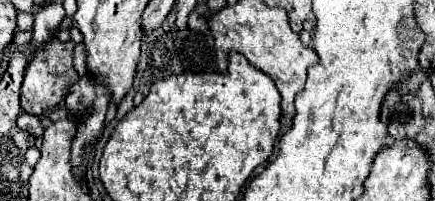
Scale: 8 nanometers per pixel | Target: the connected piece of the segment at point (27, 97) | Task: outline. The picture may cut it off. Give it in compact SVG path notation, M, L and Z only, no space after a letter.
M52 37L46 43L46 49L40 49L38 53L34 53L32 61L26 67L24 83L22 83L22 93L20 93L20 107L26 113L32 113L32 115L40 117L46 111L54 109L56 105L64 103L66 89L80 79L80 75L76 73L76 69L72 65L72 53L74 53L74 41L60 43L56 37Z

